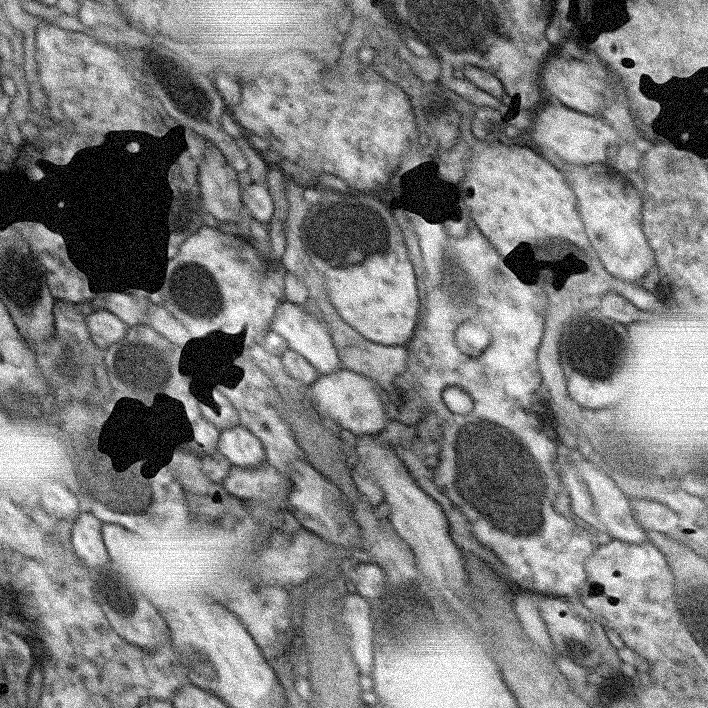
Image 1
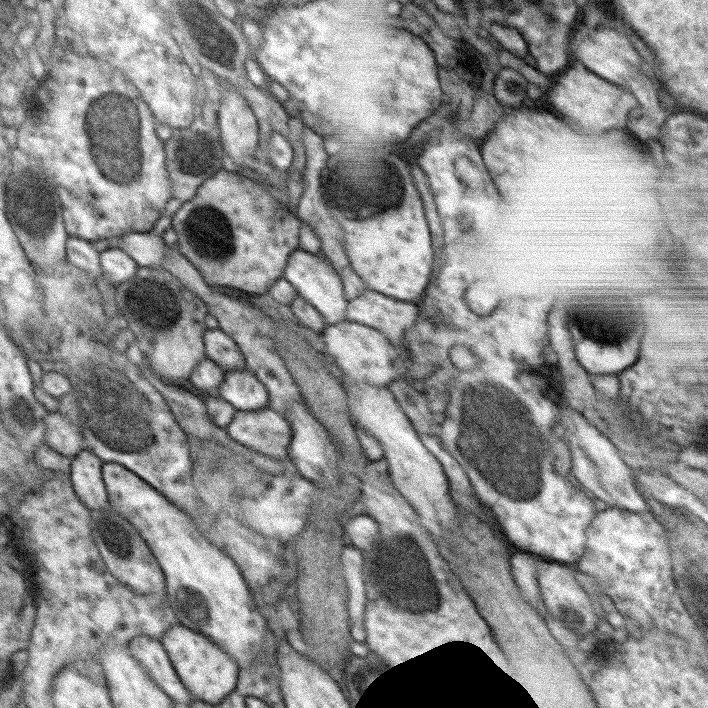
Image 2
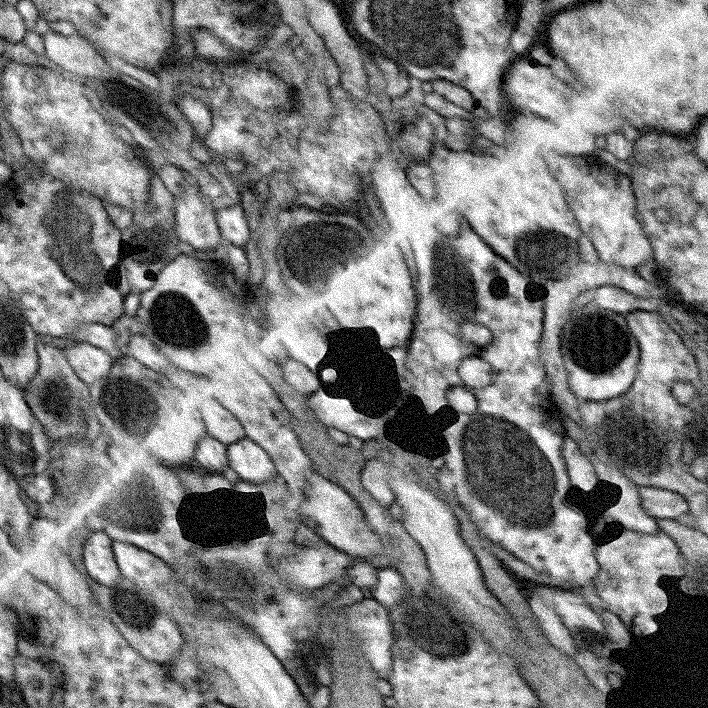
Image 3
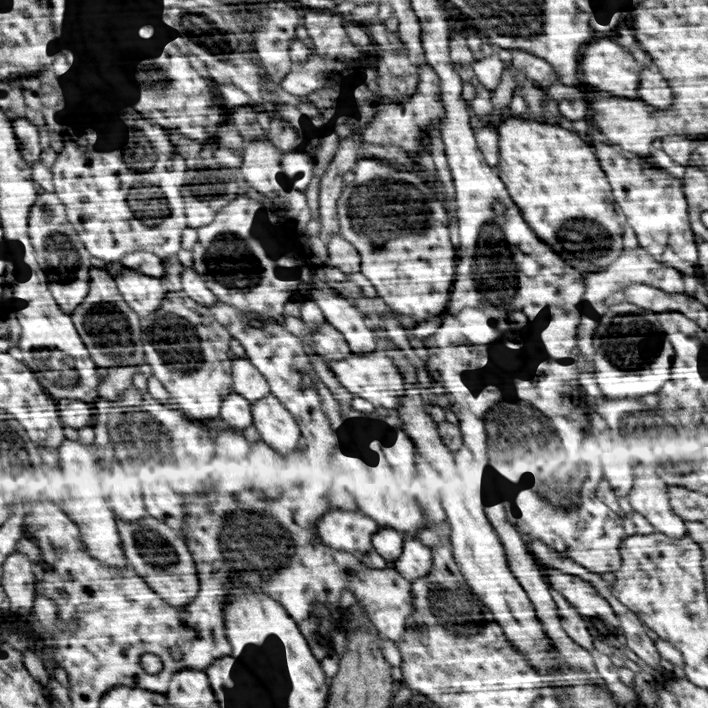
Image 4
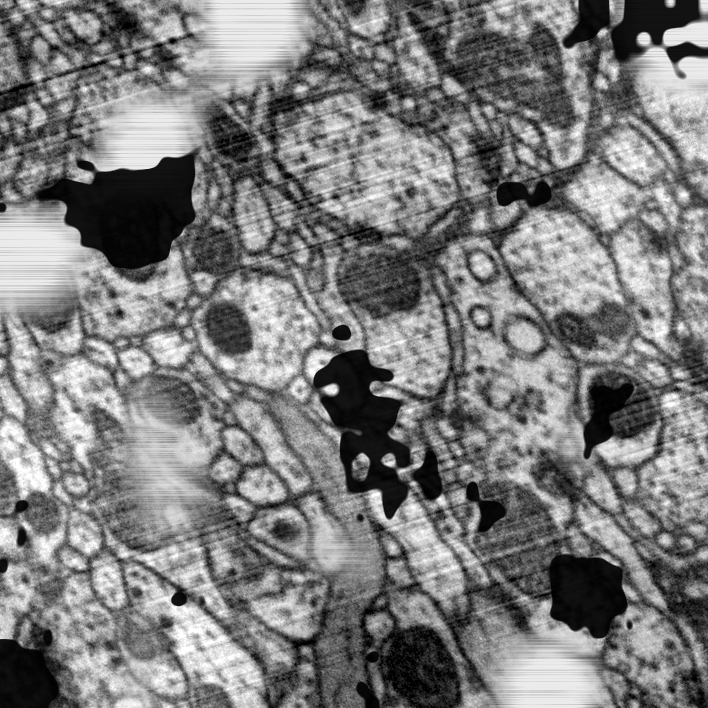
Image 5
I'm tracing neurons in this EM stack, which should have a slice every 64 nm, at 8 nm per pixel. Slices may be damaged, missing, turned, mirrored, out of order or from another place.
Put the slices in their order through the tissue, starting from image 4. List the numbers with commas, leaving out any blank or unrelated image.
4, 3, 1, 2, 5

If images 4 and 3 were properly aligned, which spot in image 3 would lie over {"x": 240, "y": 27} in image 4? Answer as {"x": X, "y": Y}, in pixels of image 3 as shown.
{"x": 159, "y": 88}

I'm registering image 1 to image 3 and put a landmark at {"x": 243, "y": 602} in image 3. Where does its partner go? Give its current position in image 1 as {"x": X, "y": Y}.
{"x": 228, "y": 589}

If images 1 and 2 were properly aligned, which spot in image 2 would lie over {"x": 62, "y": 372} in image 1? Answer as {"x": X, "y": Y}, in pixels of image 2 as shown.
{"x": 71, "y": 308}

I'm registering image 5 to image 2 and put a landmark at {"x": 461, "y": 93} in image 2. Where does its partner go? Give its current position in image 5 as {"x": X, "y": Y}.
{"x": 478, "y": 189}

